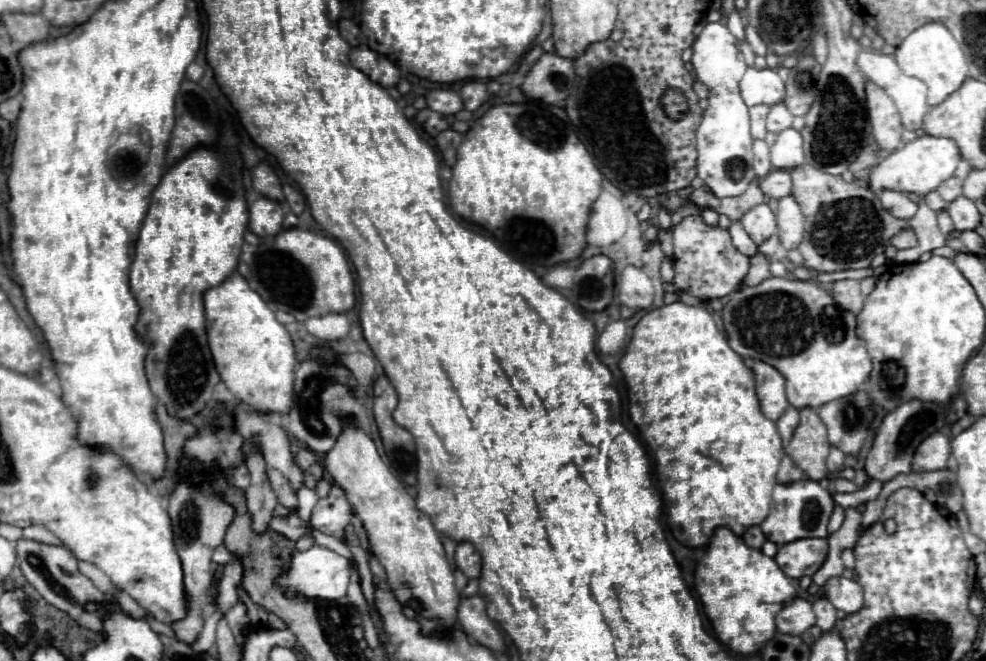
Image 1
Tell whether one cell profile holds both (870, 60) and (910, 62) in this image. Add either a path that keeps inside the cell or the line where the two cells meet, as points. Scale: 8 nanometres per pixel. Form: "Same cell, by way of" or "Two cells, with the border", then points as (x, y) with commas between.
Two cells, with the border (894, 55), (896, 61), (898, 62), (898, 65), (901, 67), (901, 70), (906, 75), (914, 76), (915, 78), (921, 79), (924, 83)

